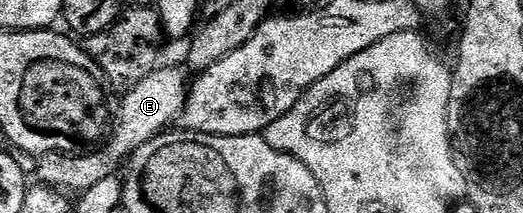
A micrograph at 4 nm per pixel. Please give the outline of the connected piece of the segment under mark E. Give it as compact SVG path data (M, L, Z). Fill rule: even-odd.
M158 67L151 75L147 75L147 79L143 79L143 83L135 83L135 87L124 90L122 97L125 98L122 99L118 109L116 106L111 136L104 142L106 145L102 153L93 153L97 151L85 151L89 153L82 152L80 155L48 153L46 157L36 162L36 180L51 189L64 191L69 195L80 195L95 187L95 183L114 176L122 168L123 163L128 162L136 149L143 147L151 139L160 137L172 126L169 125L172 121L176 122L180 118L185 100L189 98L191 84L190 78L185 78L186 70L182 69Z

